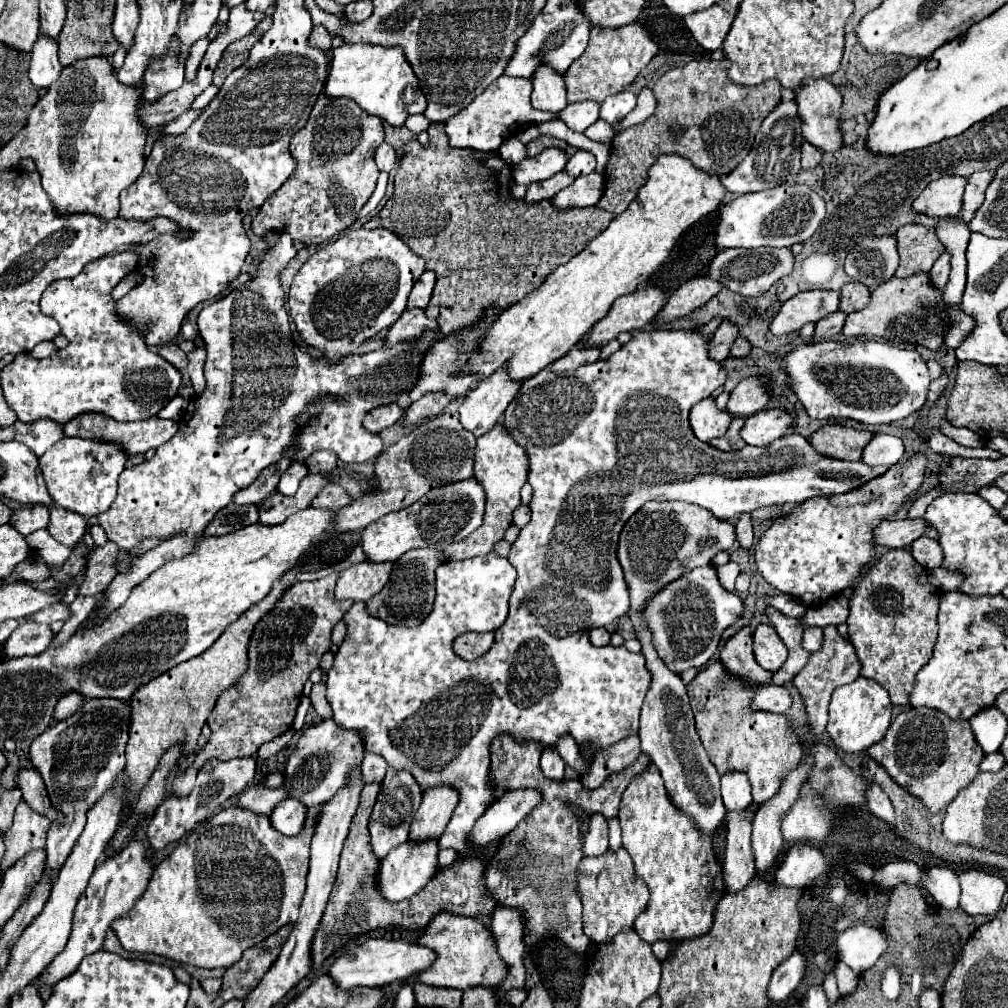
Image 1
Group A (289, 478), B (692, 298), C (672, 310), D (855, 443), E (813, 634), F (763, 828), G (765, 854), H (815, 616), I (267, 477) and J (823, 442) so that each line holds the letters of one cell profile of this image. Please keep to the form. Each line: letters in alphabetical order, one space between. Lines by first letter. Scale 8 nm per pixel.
A
B C
D J
E
F G
H
I

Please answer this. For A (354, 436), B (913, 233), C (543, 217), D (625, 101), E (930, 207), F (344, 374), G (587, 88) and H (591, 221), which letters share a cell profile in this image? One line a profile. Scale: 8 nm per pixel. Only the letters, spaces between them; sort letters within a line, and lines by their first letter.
A F
B
C H
D
E
G

